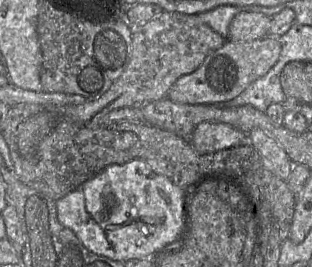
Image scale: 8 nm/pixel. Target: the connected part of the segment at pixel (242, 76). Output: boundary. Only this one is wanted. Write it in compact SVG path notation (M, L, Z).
M265 36L253 41L227 41L209 53L192 73L179 77L167 98L183 104L224 103L243 92L252 82L264 76L279 60L281 43L276 37Z

